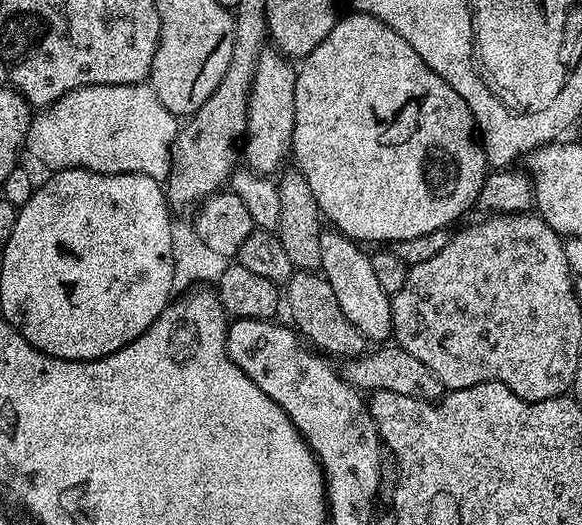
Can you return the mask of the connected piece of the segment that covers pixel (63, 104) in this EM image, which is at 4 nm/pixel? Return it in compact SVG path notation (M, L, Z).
M103 84L102 86L84 86L78 90L68 90L59 100L51 105L38 109L29 119L29 131L25 137L25 150L37 162L50 166L50 171L90 170L100 174L142 174L158 180L168 179L171 160L173 159L173 142L177 139L178 119L163 104L159 104L159 96L155 96L152 86L148 84Z

